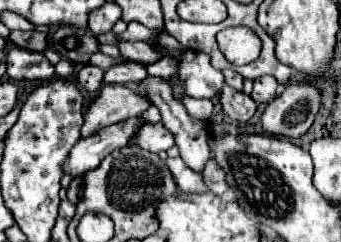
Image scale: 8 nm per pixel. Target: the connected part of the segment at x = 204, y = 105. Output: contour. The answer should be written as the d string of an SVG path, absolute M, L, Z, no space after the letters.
M184 97L184 107L186 111L194 117L194 119L200 119L200 121L208 121L210 115L212 115L212 101L208 99L196 99L196 97Z

